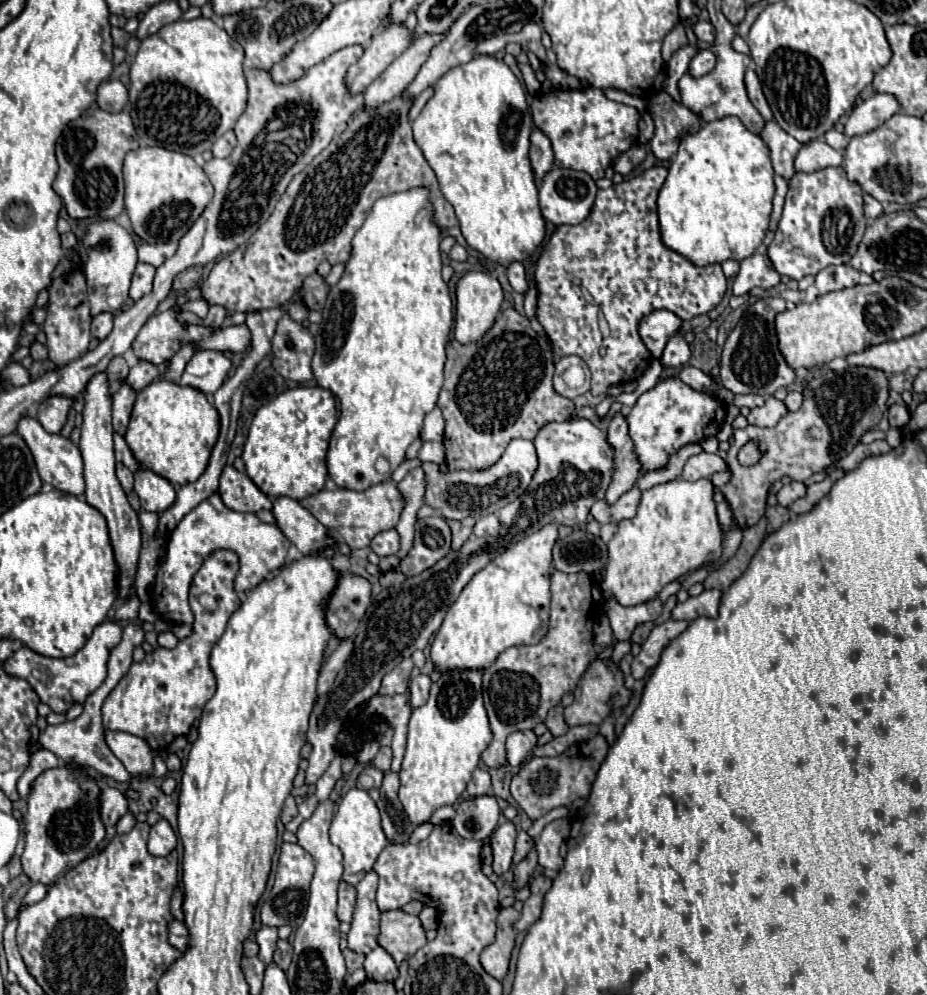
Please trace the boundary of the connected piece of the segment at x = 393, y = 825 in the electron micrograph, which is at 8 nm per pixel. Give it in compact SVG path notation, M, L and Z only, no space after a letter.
M386 772L384 782L380 786L378 810L382 814L382 828L390 844L406 844L416 830L416 826L408 820L398 800L398 774Z

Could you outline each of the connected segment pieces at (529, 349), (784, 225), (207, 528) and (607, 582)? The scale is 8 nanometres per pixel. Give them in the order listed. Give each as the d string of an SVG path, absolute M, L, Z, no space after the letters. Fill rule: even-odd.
M506 308L498 314L494 326L486 336L474 344L462 346L452 340L446 346L446 366L444 366L444 386L438 398L438 406L446 420L444 446L446 446L446 466L450 470L474 470L488 468L494 464L508 442L514 438L532 440L536 432L548 422L564 422L574 416L572 400L558 396L552 388L554 360L548 340L536 334L526 316L520 316L514 308Z
M824 168L814 174L794 174L788 182L788 194L782 210L782 218L774 240L768 248L768 258L772 260L778 274L786 274L794 280L802 280L806 274L818 274L818 270L830 264L846 264L850 256L856 252L856 246L866 228L866 218L862 212L862 188L858 184L850 184L844 168ZM846 210L852 220L852 236L848 240L848 248L844 254L832 254L826 250L822 240L822 226L828 212Z
M218 494L206 498L190 514L182 518L178 528L174 528L174 532L168 538L166 554L158 568L156 582L152 586L152 600L162 620L172 624L194 622L194 614L188 604L188 592L192 580L200 570L200 566L204 564L204 560L220 548L236 552L240 560L240 570L236 574L236 592L244 594L286 562L290 542L282 536L282 532L278 532L278 528L274 528L274 524L264 524L254 514L242 514L226 508ZM164 580L166 580L166 588L164 588Z
M678 478L646 490L640 498L636 516L618 524L616 534L608 542L608 556L610 560L600 588L604 596L614 596L622 606L634 606L652 600L668 582L674 582L704 564L718 562L722 556L722 530L716 518L714 484L708 478L700 478L696 482Z

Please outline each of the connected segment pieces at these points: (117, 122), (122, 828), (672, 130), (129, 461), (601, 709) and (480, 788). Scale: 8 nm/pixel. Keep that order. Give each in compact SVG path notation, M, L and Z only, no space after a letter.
M100 108L88 110L64 128L56 144L56 160L60 170L54 180L54 190L62 198L70 218L108 220L116 218L124 210L122 160L126 152L134 148L138 148L138 138L128 116L128 108L118 114L110 114Z
M126 812L126 814L124 814L120 820L118 820L116 830L118 830L118 834L124 834L124 832L130 832L130 830L134 828L134 824L136 824L134 814L132 814L132 812Z
M658 92L652 98L650 114L654 118L654 138L650 140L650 150L658 160L670 160L678 150L678 140L686 134L688 126L700 126L698 116L674 102L666 92Z
M114 433L113 441L116 462L121 462L133 473L136 472L139 464L134 458L134 455L132 454L132 451L127 445L124 437L117 433Z
M594 660L590 668L586 670L584 678L578 682L578 688L574 690L574 702L564 708L564 720L568 726L580 726L580 724L600 724L614 706L624 706L630 700L630 692L622 684L622 672L614 662L602 662Z
M476 768L474 774L472 774L472 780L470 780L468 788L466 788L466 792L468 792L470 796L480 796L480 794L490 792L490 788L492 788L490 774L488 774L486 770L482 770L482 768Z

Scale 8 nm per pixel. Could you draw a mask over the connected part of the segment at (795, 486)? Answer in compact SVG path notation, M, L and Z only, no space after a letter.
M790 482L790 484L784 484L782 490L778 492L778 504L780 506L790 506L794 500L802 498L806 494L806 486L802 482Z

